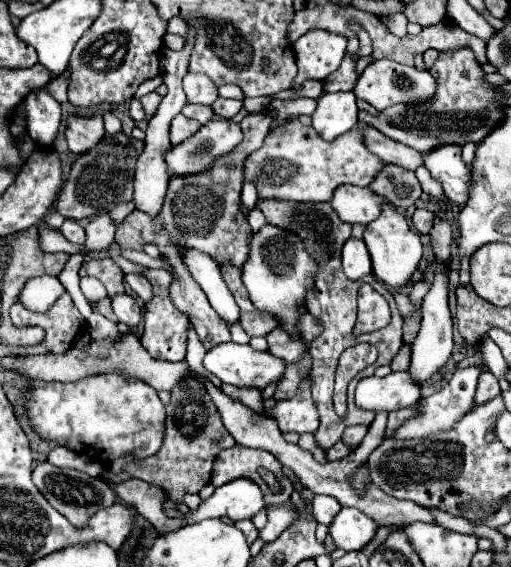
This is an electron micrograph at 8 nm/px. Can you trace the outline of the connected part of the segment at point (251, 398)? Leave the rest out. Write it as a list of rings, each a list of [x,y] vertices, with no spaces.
[[[222,384],[222,392],[226,392],[230,398],[236,398],[248,404],[248,408],[252,408],[254,412],[262,412],[262,398],[260,398],[260,392],[256,392],[254,388],[248,390],[248,388],[236,388],[236,386]]]

